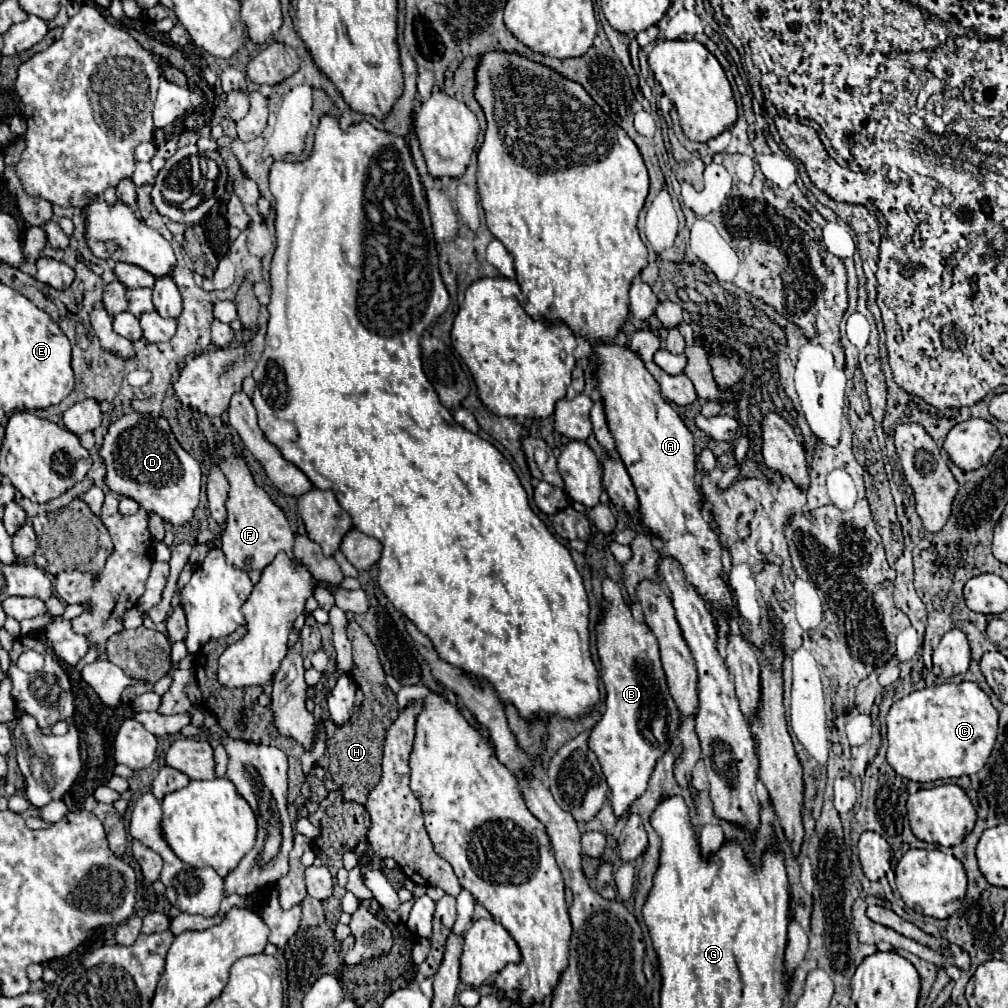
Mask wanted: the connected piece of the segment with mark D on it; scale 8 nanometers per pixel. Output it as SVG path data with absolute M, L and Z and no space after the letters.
M140 412L122 416L108 428L100 454L108 468L106 486L112 492L136 500L148 514L158 514L162 520L170 522L172 526L184 526L194 518L194 510L198 508L200 488L202 488L200 464L178 444L164 418L152 418L150 414L140 414Z

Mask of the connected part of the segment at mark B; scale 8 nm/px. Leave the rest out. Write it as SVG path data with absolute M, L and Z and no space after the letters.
M602 580L602 594L606 608L596 624L596 646L606 686L606 708L598 724L590 730L588 748L598 756L610 786L612 808L616 816L622 816L628 806L644 794L656 760L662 758L670 746L668 728L680 726L680 710L668 692L658 642L652 630L644 622L634 620L632 610L624 602L620 586L614 580Z

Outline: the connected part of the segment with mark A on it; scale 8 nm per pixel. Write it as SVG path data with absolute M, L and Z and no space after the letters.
M600 340L590 342L590 346L590 358L596 368L596 390L604 404L606 422L640 500L638 516L652 534L662 538L662 556L676 558L698 594L710 600L718 614L724 614L732 606L732 594L728 580L722 576L718 534L712 530L712 522L702 516L702 494L694 488L696 454L692 434L674 408L660 396L658 382L646 370L636 350Z

